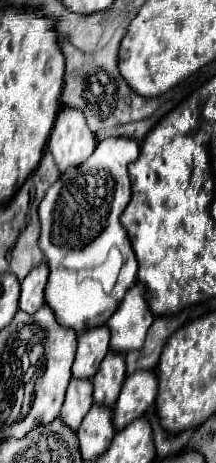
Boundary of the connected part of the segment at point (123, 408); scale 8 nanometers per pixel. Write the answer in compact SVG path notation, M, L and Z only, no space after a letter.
M142 370L128 376L112 410L114 428L122 430L126 424L140 418L146 412L146 408L154 404L156 394L158 394L158 378L154 372Z

